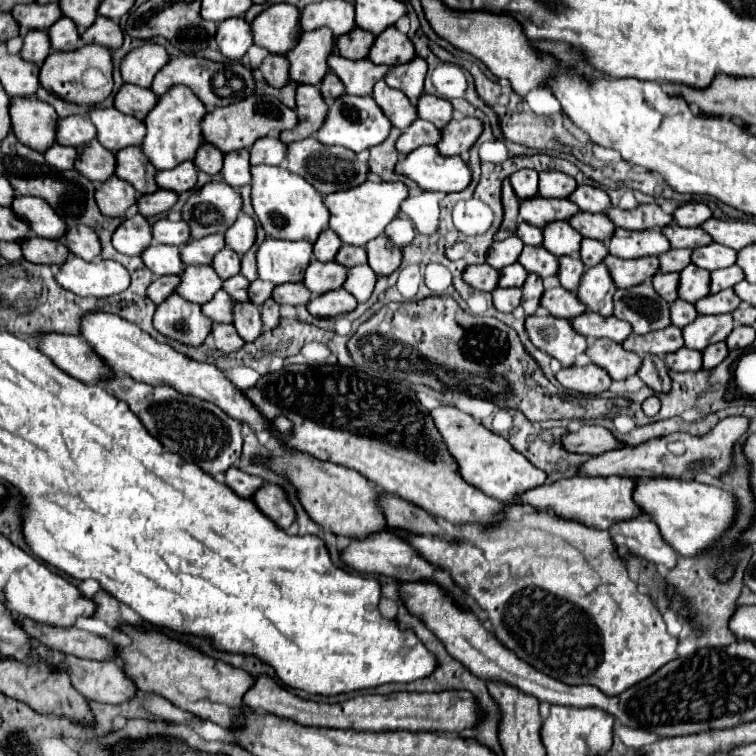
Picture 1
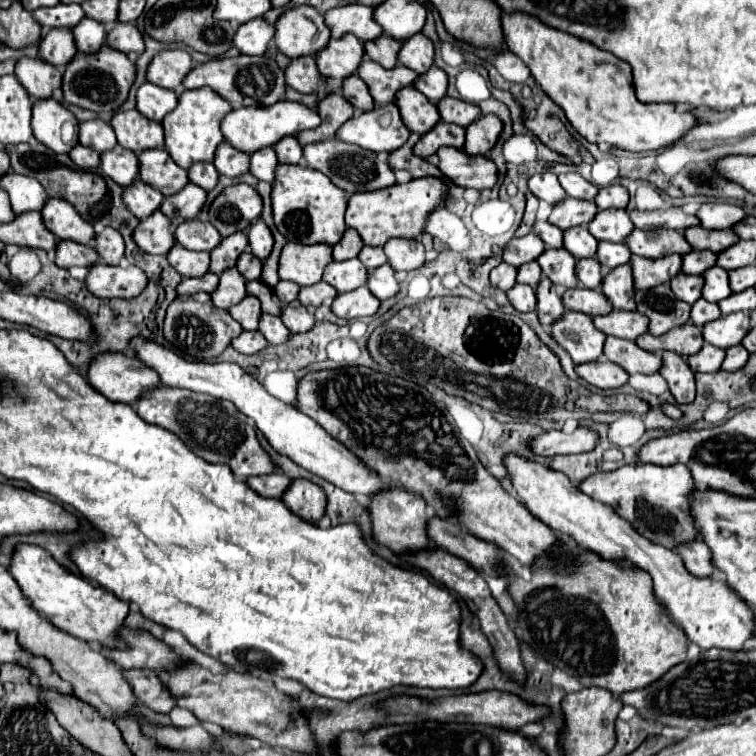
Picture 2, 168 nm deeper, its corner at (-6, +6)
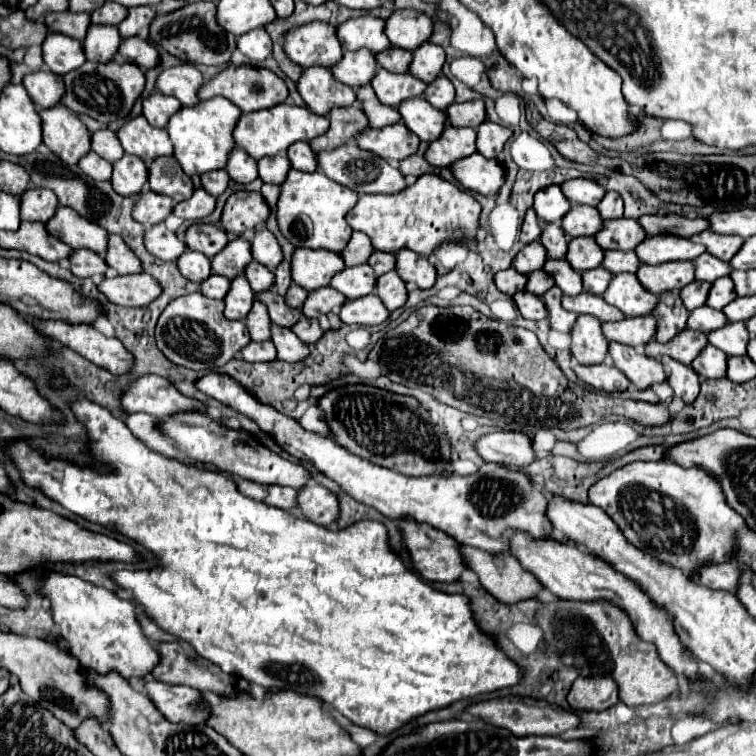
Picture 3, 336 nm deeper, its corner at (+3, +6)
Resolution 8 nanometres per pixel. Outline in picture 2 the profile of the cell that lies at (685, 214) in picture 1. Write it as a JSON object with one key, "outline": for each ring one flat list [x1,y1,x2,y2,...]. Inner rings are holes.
{"outline":[[702,204,696,216,706,230,728,230,742,222,746,212,736,204]]}

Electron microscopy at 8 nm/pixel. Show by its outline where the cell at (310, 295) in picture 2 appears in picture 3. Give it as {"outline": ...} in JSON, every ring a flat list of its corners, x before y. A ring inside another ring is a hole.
{"outline":[[323,286,323,288,317,288,317,290,309,292,309,296,303,304,303,314,307,318,317,318,319,314,339,310,343,302,345,302,345,296,341,292,337,292,331,286]]}

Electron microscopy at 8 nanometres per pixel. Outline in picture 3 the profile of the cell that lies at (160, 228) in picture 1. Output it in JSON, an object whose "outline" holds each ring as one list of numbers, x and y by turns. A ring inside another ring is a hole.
{"outline":[[193,224,185,232,185,246,189,250,201,252,207,258,213,258,217,252,221,252,227,246,229,238,223,228,209,226,209,224]]}

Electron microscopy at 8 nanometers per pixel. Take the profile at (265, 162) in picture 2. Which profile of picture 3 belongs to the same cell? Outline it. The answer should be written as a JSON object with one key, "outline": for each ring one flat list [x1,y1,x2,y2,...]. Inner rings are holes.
{"outline":[[277,154,273,158,261,158,257,162,259,178,267,184,277,184,277,186,285,180,285,174,289,168,291,168,291,164,285,154]]}

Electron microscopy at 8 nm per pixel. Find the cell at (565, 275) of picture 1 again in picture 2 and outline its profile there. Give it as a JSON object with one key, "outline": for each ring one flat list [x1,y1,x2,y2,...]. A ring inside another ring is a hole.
{"outline":[[584,258,578,260,578,280,586,286,586,288,598,288,602,284,602,266,598,264,596,258]]}

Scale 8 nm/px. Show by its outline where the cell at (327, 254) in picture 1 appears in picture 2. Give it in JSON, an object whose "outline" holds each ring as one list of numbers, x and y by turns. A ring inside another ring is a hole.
{"outline":[[348,228,346,234,342,236,342,242,338,242,338,246,334,246,334,260,342,262,348,258,356,258,362,250,364,242,360,238,360,234,354,228]]}

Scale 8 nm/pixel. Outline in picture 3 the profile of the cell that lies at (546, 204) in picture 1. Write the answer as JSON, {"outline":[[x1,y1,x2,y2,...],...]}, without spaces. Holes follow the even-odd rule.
{"outline":[[571,206,569,214,561,220,561,228,565,230,567,238,577,236,593,236,597,230,601,230,601,216,597,208,593,206]]}

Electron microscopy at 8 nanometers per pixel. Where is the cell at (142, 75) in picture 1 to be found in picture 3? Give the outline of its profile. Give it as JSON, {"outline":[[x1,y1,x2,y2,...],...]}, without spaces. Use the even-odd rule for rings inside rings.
{"outline":[[181,62,177,66,165,68,157,76,157,90,161,94,175,96,183,106,197,104,197,88,203,84,201,72,191,62]]}

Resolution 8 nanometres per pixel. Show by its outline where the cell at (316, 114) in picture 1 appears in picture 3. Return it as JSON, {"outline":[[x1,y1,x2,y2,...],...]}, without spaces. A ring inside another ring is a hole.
{"outline":[[335,106,329,114,329,130,325,134,321,134,321,138,313,138,313,142,309,142,309,146,315,152,323,152,323,150,331,150,335,146,341,146,349,140,353,140,355,134,359,134,363,128,367,128,367,118,361,110,361,106,347,106,347,108,339,108]]}

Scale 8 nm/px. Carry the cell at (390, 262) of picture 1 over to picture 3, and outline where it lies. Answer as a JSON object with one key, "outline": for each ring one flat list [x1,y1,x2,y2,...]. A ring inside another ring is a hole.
{"outline":[[399,250,397,258,397,274,403,282,417,284,417,288,431,288,435,284,435,266,421,254,413,254,413,250]]}

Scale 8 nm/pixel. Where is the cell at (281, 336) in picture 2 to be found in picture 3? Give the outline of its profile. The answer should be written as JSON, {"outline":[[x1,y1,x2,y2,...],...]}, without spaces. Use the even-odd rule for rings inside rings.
{"outline":[[271,324,271,342,277,348,277,358,285,362,299,362,309,354,309,346,301,342,291,330]]}

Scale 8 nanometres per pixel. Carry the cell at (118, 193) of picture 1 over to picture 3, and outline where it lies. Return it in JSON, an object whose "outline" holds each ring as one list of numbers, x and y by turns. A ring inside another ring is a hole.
{"outline":[[145,188,135,200,133,220,143,224,145,228,149,228,157,222,163,222,171,214,171,208,173,208,173,200,169,196,163,196,163,194,157,194,157,192]]}

